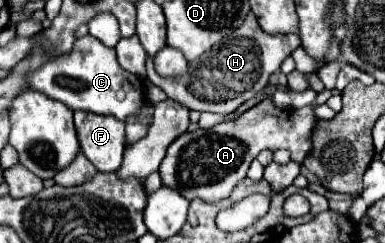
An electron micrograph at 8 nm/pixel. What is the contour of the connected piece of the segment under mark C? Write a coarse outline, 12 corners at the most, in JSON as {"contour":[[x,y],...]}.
{"contour":[[94,36],[26,74],[72,110],[140,110],[144,90]]}

